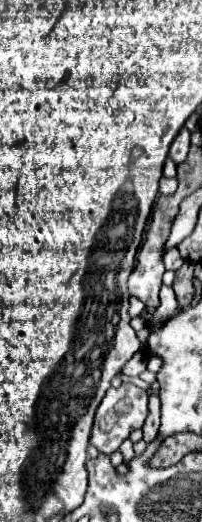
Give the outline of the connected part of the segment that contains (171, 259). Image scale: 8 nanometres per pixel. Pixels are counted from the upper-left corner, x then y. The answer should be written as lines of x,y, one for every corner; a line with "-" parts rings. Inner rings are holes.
169,248
165,252
165,256
163,256
163,262
165,262
167,270
179,270
181,264
183,264
183,258
181,258
181,254
179,254
177,248

